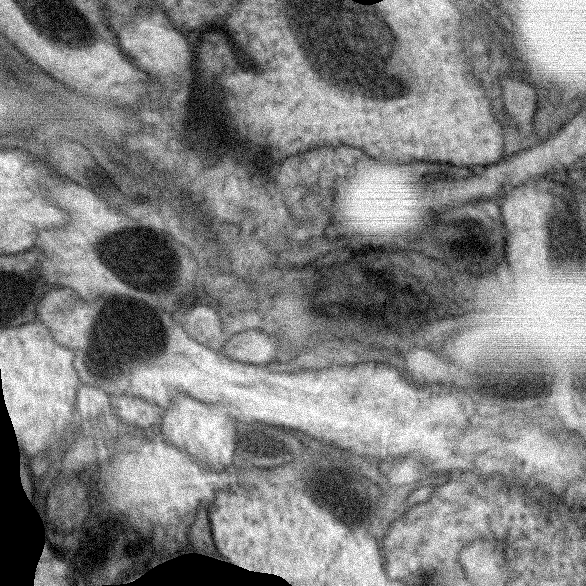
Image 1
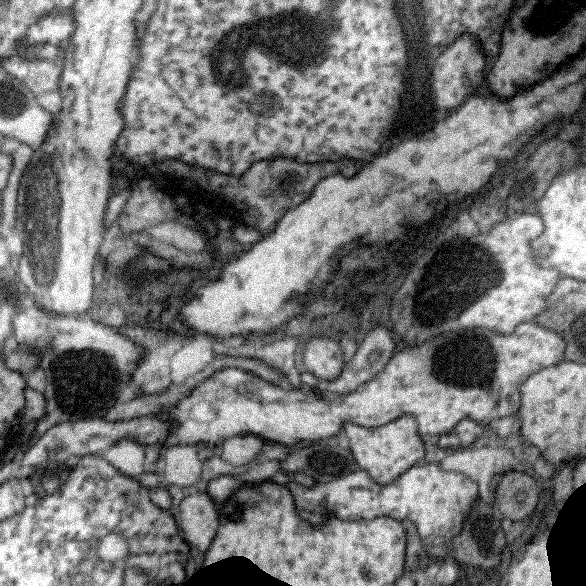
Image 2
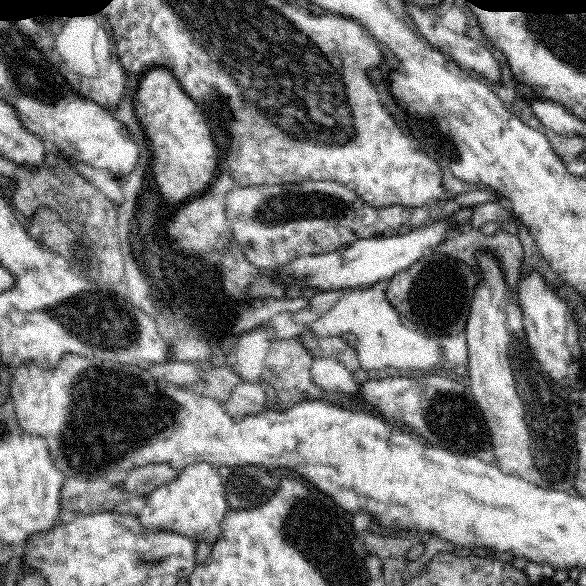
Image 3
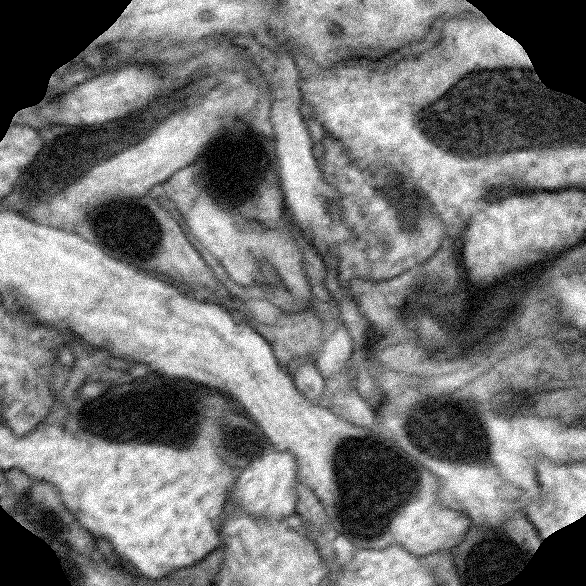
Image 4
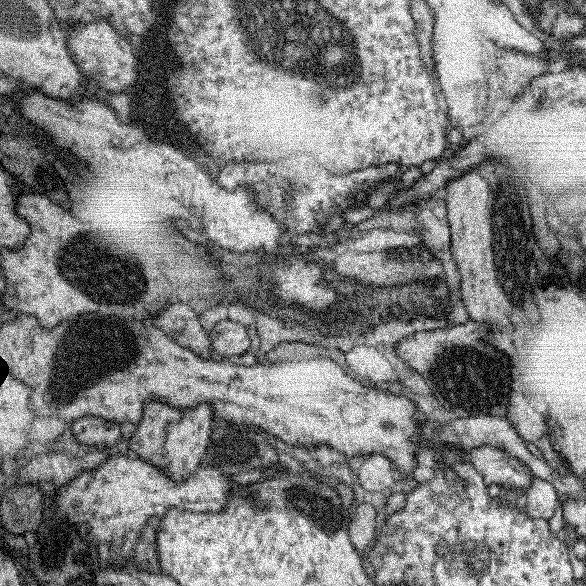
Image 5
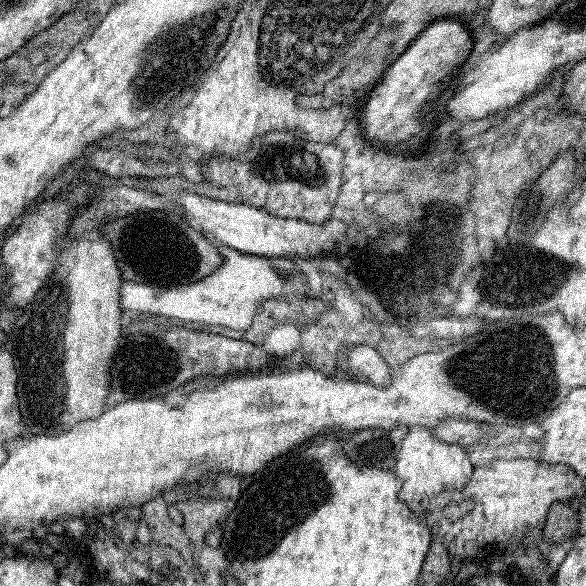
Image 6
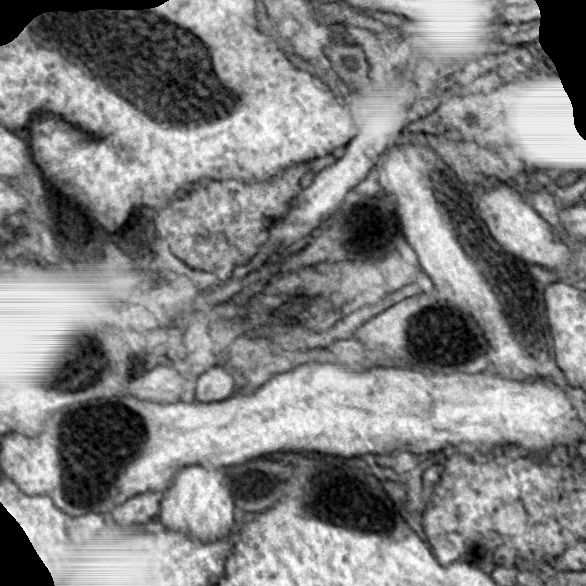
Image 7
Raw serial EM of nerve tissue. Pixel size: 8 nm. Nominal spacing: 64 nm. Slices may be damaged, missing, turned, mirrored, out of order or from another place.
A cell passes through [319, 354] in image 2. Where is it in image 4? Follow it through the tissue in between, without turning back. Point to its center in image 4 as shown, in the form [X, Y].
[310, 383]

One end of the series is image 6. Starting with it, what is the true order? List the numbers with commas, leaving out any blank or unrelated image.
6, 3, 4, 7, 1, 5, 2

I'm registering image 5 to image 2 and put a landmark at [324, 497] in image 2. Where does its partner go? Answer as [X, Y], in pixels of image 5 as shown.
[246, 491]

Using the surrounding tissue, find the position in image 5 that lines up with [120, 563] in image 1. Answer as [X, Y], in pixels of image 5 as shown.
[68, 573]

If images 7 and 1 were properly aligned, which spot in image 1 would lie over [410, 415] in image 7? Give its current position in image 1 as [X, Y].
[438, 435]

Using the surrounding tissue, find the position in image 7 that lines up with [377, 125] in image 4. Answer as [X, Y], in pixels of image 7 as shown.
[264, 130]

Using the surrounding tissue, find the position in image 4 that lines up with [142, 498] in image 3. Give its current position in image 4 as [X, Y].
[296, 515]

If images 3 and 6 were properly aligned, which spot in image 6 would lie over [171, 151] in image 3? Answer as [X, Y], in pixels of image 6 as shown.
[415, 107]

